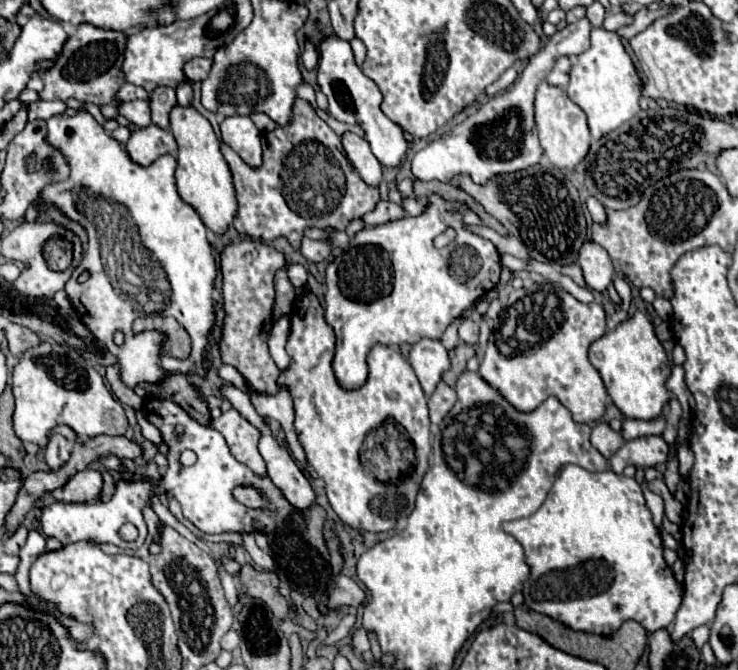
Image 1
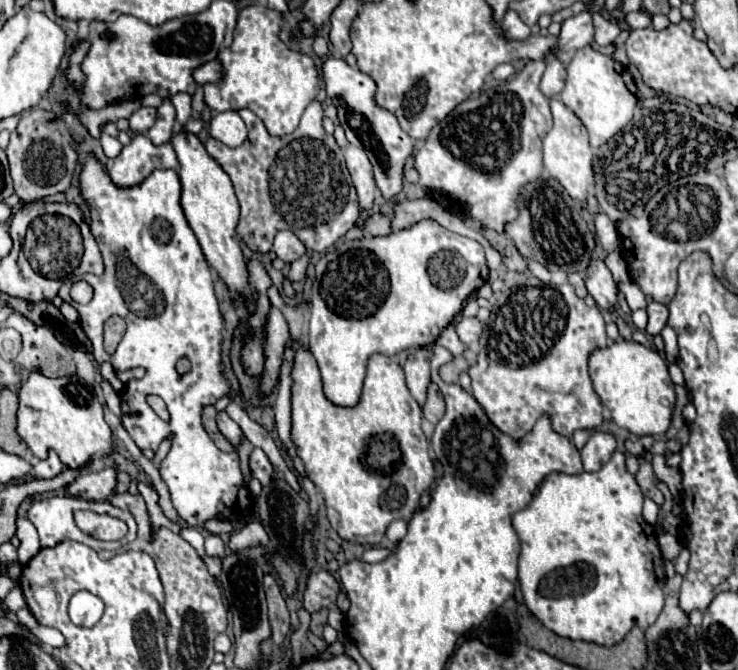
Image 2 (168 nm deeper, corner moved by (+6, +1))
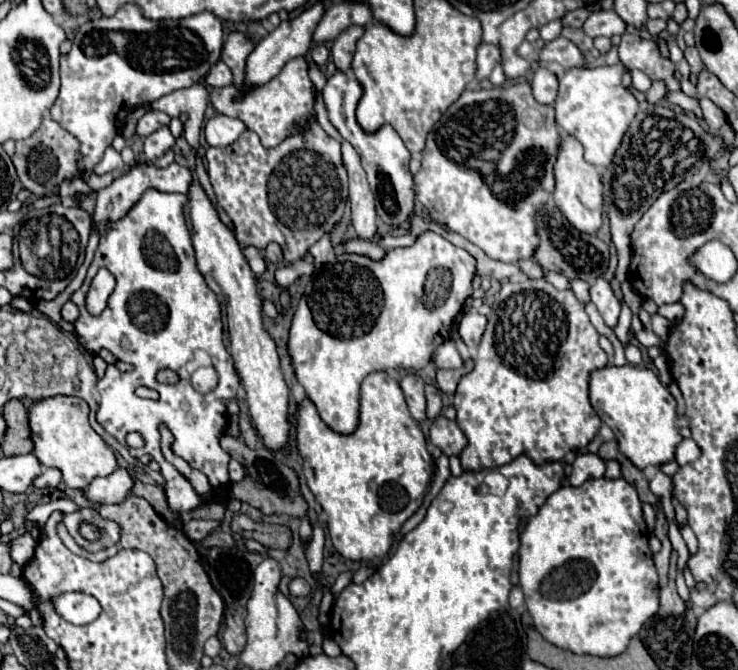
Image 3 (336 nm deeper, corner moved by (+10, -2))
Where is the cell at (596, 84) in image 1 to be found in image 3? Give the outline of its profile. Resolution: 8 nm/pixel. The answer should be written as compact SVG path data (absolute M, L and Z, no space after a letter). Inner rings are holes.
M621 63L613 67L573 67L565 71L559 81L559 95L555 101L557 123L563 131L581 141L585 159L595 167L607 167L613 161L613 155L637 113L637 99L621 85L623 71L625 67Z

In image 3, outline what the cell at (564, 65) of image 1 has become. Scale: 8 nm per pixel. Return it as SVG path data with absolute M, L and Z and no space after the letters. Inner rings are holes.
M539 67L535 71L535 75L533 75L531 87L533 87L533 95L535 95L535 99L539 103L547 103L547 105L553 105L555 103L557 89L559 89L559 81L557 81L555 73L551 73L545 67Z

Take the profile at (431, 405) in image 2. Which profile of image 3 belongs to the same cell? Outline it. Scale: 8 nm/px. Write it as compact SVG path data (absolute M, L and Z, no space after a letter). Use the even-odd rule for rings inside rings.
M425 385L425 397L427 397L427 419L435 419L441 413L441 393L433 385Z

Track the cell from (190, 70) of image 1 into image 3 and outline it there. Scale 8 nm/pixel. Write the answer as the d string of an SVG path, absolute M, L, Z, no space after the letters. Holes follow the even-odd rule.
M219 61L217 65L213 65L213 69L209 69L209 73L205 75L205 83L211 85L211 87L225 87L233 81L233 75L231 75L231 69Z

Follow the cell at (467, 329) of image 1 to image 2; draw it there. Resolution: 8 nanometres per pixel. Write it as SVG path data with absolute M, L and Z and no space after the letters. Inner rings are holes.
M473 316L473 318L461 318L461 320L455 324L455 330L457 330L459 338L461 338L467 346L473 346L473 344L479 342L483 324L481 324L475 316Z

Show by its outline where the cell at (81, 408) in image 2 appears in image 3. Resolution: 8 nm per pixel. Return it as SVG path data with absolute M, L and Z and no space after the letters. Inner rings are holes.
M45 397L33 401L29 407L29 429L33 441L33 455L45 467L57 467L63 473L67 487L85 489L95 477L111 475L117 467L113 449L89 425L89 405L81 397Z

